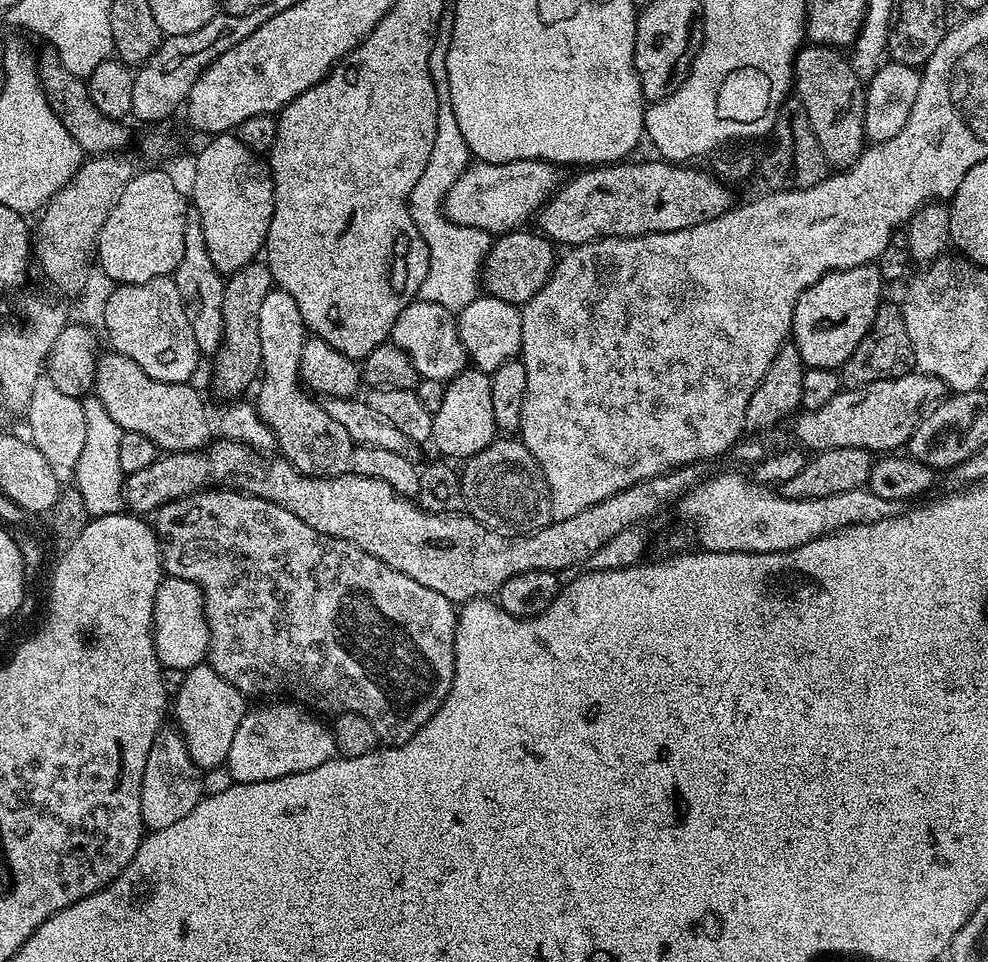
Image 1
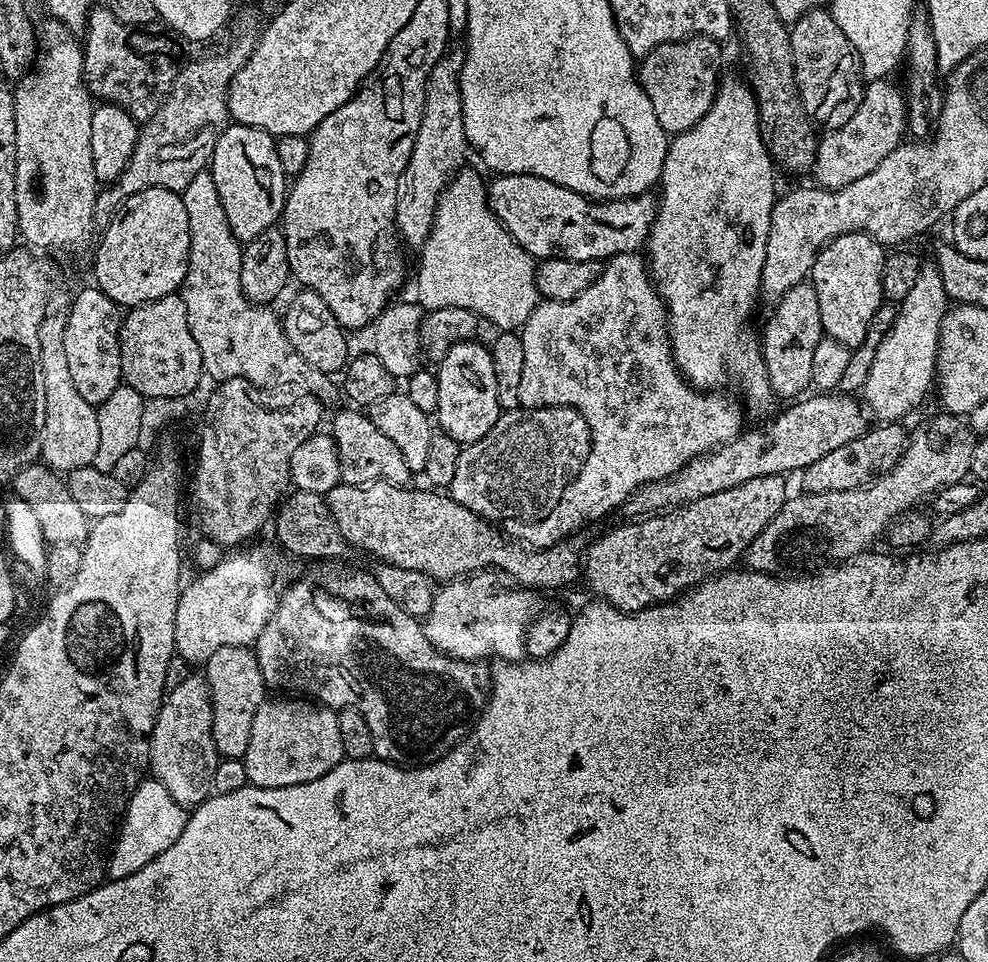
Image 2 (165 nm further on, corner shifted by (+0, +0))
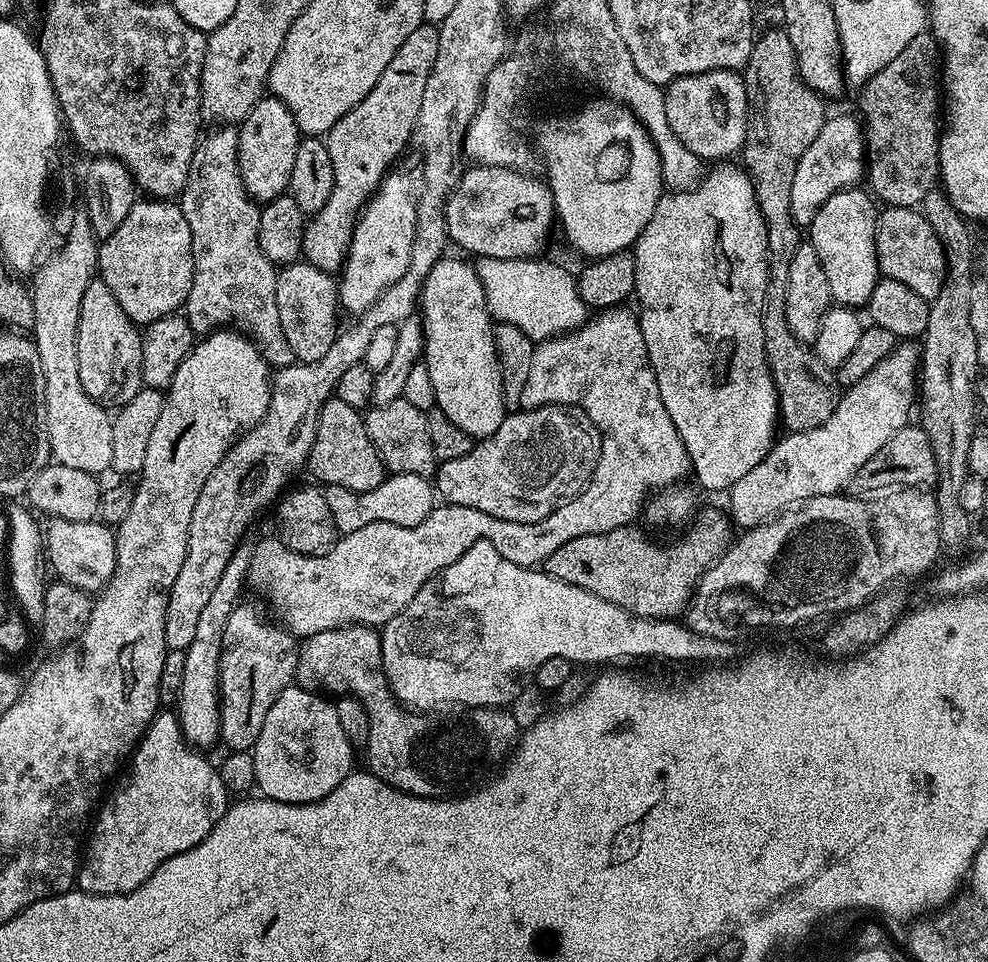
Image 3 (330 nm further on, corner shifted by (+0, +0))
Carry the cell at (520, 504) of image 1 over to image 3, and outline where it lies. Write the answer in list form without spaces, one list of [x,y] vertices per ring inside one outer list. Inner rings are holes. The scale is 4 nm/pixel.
[[[547,404],[541,408],[512,410],[505,415],[502,426],[498,426],[498,430],[494,430],[494,434],[490,434],[486,439],[473,443],[472,449],[462,458],[450,458],[449,460],[443,461],[434,473],[434,487],[439,499],[445,505],[457,504],[458,506],[466,506],[470,510],[482,510],[482,514],[490,514],[494,518],[505,520],[506,522],[526,522],[527,524],[533,524],[542,518],[546,518],[558,505],[568,503],[569,500],[575,498],[588,485],[596,469],[596,463],[599,457],[600,432],[594,426],[592,419],[582,409],[575,406],[567,408],[558,404]]]

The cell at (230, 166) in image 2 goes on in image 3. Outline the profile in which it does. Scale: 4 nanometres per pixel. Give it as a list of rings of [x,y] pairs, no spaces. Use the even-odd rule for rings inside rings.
[[[271,94],[261,96],[260,101],[246,114],[244,120],[239,121],[238,158],[240,159],[240,177],[246,186],[248,195],[257,202],[267,202],[285,195],[290,182],[290,170],[294,170],[294,154],[298,154],[298,146],[302,139],[300,128],[294,122],[294,114],[279,98]]]

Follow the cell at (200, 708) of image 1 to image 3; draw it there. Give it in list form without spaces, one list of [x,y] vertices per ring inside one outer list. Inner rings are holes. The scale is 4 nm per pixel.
[[[237,603],[236,609],[230,614],[230,622],[226,622],[224,633],[222,634],[222,658],[220,659],[220,734],[219,739],[225,740],[227,746],[233,752],[246,752],[256,745],[258,734],[262,734],[262,722],[266,722],[266,714],[270,714],[270,706],[274,706],[274,702],[278,698],[278,694],[282,694],[284,688],[289,687],[293,683],[296,675],[296,663],[298,662],[298,640],[293,636],[287,628],[279,623],[271,624],[258,609],[252,604]]]

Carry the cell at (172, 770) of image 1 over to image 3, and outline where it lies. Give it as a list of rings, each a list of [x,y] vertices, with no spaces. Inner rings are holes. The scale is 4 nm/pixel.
[[[241,542],[234,550],[214,594],[206,601],[206,607],[198,618],[198,627],[190,646],[183,649],[186,654],[185,672],[182,673],[182,686],[176,695],[174,711],[180,719],[180,729],[189,744],[200,750],[208,750],[212,743],[217,743],[220,734],[220,659],[222,658],[222,634],[230,614],[236,609],[241,599],[240,590],[246,586],[246,579],[252,557],[252,544]]]

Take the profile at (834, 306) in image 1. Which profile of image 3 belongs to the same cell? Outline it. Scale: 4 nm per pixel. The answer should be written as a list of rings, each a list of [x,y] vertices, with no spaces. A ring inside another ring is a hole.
[[[863,187],[843,188],[838,194],[831,196],[822,204],[807,229],[807,239],[814,246],[814,250],[818,250],[822,270],[826,270],[826,280],[830,282],[830,294],[837,305],[857,310],[863,309],[868,303],[870,294],[874,294],[874,286],[882,278],[880,267],[876,261],[877,215],[877,201]]]

